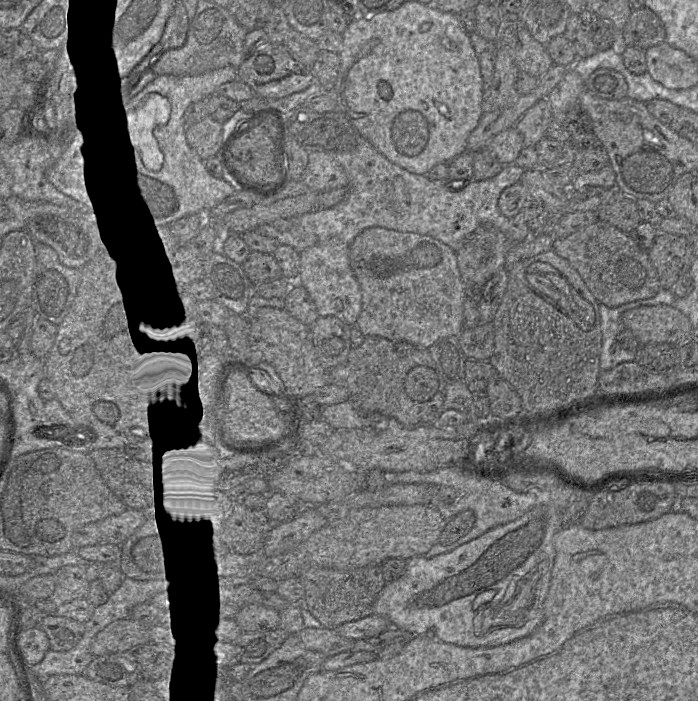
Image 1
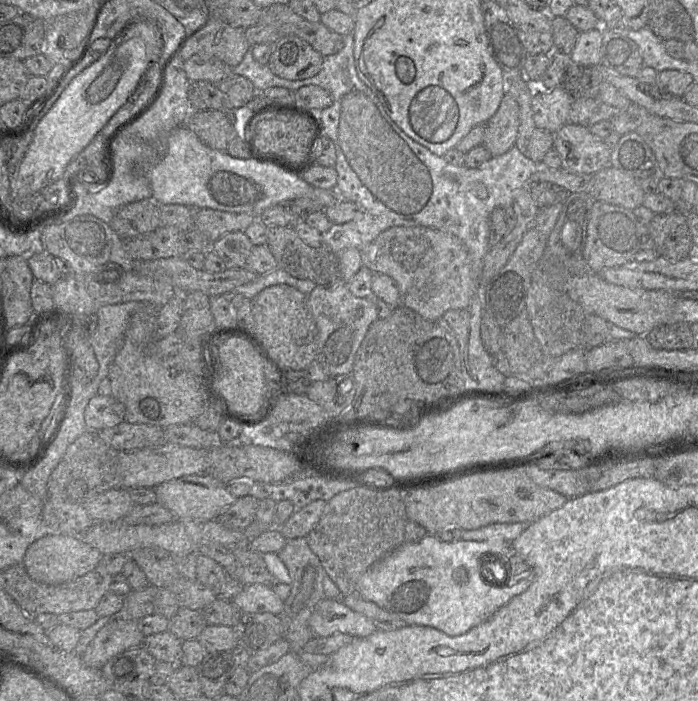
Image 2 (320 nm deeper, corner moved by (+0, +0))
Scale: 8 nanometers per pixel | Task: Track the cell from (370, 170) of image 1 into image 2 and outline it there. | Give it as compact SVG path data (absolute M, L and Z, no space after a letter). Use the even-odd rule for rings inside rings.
M391 227L360 250L363 266L374 273L390 276L397 284L401 304L418 312L424 318L437 321L449 309L466 309L476 294L478 283L474 278L469 254L454 235L428 227Z

